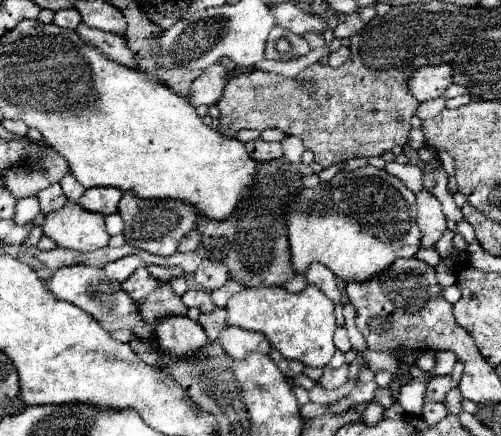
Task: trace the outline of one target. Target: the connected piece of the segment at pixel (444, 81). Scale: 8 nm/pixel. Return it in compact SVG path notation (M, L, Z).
M439 64L439 66L425 66L413 74L409 80L411 94L425 102L433 98L445 98L445 90L453 84L453 66Z

